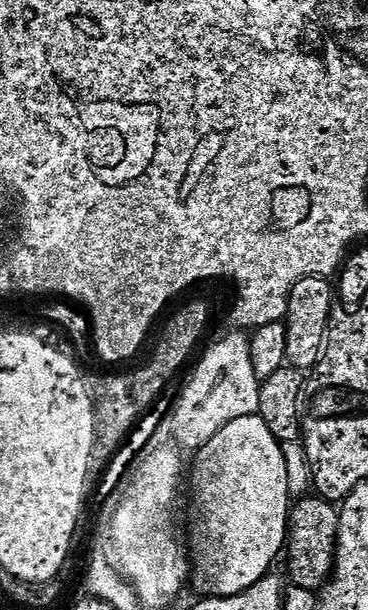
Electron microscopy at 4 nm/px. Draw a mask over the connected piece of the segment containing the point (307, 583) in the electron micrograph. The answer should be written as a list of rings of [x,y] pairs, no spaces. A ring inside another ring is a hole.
[[[320,495],[304,496],[301,502],[292,506],[289,515],[289,536],[287,538],[287,557],[289,553],[288,580],[301,588],[320,591],[325,588],[337,559],[337,536],[339,535],[338,506]]]

